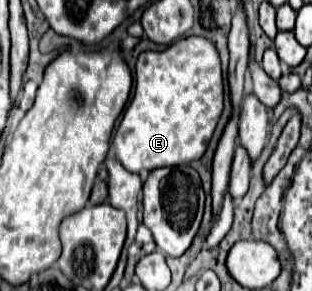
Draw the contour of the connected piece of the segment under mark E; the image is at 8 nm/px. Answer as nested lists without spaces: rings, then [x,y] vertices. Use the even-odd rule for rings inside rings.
[[[185,37],[165,51],[145,51],[135,65],[135,95],[113,135],[115,157],[131,173],[197,161],[207,149],[221,111],[223,75],[211,41]]]

